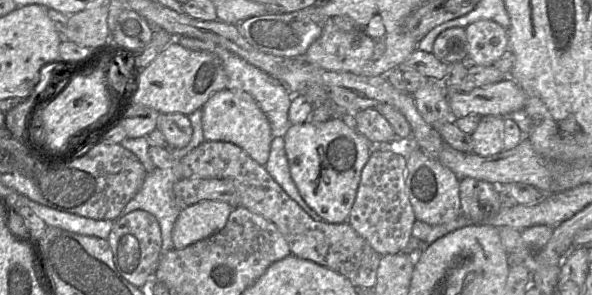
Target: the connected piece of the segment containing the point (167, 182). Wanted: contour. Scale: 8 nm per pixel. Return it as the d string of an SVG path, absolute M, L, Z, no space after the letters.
M155 168L152 172L147 173L142 187L127 203L120 214L120 216L124 216L139 209L147 211L156 217L161 228L161 256L174 249L172 242L172 230L177 217L181 210L183 210L175 204L173 197L173 186L178 180L181 179L178 179L177 175L171 168Z

